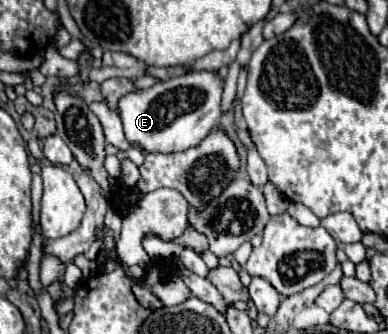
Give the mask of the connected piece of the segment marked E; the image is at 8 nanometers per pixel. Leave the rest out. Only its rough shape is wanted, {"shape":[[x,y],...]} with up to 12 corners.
{"shape":[[187,73],[119,99],[129,145],[197,147],[221,117],[223,83]]}

